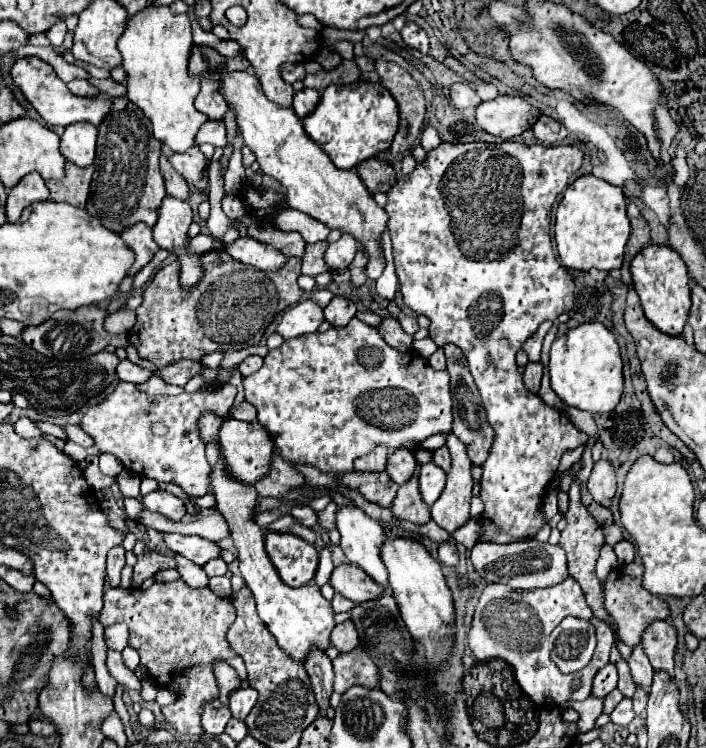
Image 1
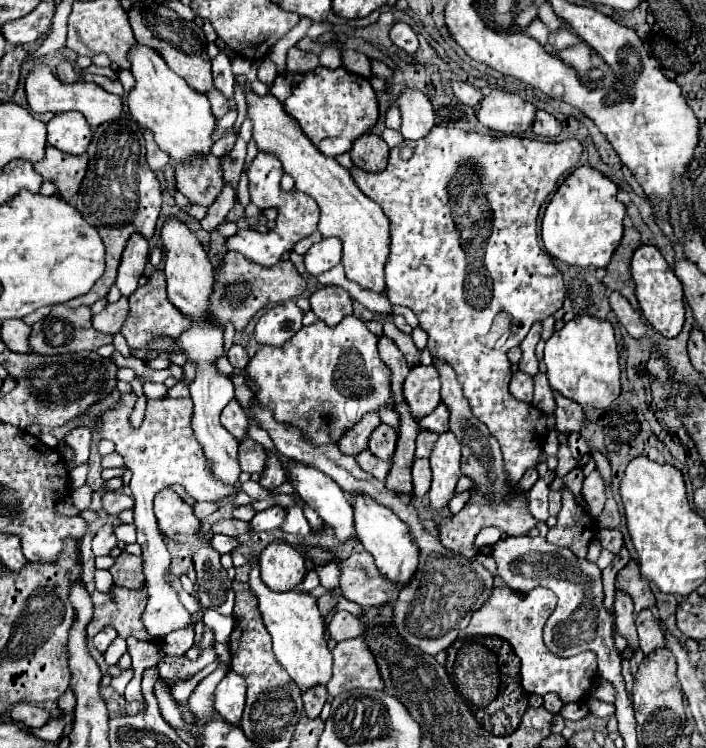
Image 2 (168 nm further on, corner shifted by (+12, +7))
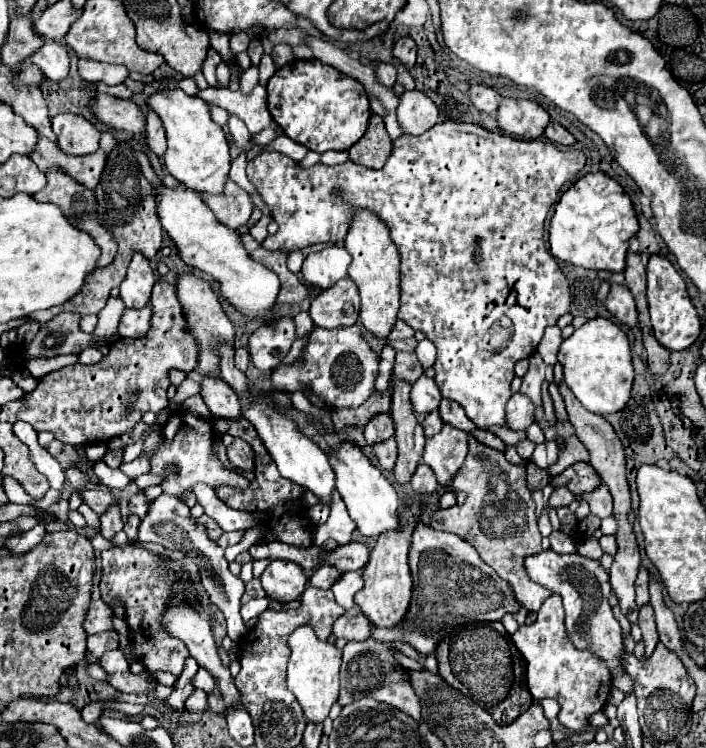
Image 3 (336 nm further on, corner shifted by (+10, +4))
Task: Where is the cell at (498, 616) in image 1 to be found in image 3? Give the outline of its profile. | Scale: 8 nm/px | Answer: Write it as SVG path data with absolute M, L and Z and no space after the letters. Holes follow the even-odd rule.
M558 594L542 602L538 618L532 624L522 624L514 634L510 634L514 646L522 652L526 660L526 682L532 698L554 698L560 704L560 724L570 730L584 730L588 726L588 716L598 712L610 694L610 672L604 662L586 650L576 650L566 638L564 630L564 608Z

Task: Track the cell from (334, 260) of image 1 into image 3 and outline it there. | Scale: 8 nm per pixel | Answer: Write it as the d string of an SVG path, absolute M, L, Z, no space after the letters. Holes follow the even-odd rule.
M328 246L324 250L308 254L308 258L302 264L304 280L318 288L330 288L338 280L346 276L350 254L342 246Z

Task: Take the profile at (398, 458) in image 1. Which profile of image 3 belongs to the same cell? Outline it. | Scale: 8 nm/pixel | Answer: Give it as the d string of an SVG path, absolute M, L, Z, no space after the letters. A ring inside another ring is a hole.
M378 414L364 426L364 438L368 444L380 444L394 436L394 422L388 414Z

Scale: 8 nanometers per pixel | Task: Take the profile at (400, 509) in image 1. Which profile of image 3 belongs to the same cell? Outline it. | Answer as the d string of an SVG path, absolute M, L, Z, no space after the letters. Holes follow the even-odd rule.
M392 380L392 408L390 416L396 426L398 460L394 466L394 478L398 484L408 484L416 472L424 454L424 432L418 424L412 404L410 404L410 384L404 380Z

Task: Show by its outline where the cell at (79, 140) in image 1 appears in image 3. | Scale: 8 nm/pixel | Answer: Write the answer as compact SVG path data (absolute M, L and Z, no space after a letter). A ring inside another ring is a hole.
M66 112L52 118L52 130L58 138L62 152L72 156L84 156L98 150L100 130L84 116Z

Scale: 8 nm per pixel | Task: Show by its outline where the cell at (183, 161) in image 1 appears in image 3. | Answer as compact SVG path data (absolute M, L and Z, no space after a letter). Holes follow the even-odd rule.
M226 180L226 188L218 196L210 196L206 192L200 194L202 202L214 212L220 224L226 224L228 228L238 228L248 222L254 204L250 202L250 196L246 190L242 190L234 180Z

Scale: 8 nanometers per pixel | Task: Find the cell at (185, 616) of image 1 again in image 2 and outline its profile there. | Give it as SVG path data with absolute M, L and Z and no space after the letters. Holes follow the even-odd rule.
M114 587L112 591L114 591L114 599L110 599L110 595L100 593L100 591L92 593L94 615L86 627L88 637L92 639L98 631L102 631L102 627L110 625L124 639L132 635L142 641L152 641L152 637L148 637L148 633L144 633L144 625L140 621L140 615L142 615L146 599L148 599L146 589L132 591L132 589Z

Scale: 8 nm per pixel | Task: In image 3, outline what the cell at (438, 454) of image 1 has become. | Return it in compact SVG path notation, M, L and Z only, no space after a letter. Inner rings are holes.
M438 410L430 412L430 414L426 416L426 420L424 420L422 426L424 426L424 434L426 434L426 438L438 434L438 432L442 430L442 420L440 420L440 416L438 416Z

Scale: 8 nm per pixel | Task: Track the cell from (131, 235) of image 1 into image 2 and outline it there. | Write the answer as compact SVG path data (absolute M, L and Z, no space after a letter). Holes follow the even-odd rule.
M136 233L126 245L118 269L116 287L120 289L122 297L130 297L138 289L138 279L144 275L146 263L148 263L148 241Z

